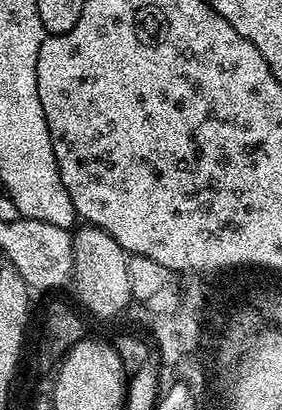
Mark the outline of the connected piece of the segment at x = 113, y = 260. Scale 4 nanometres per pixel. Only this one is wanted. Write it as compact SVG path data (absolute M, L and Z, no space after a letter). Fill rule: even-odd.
M83 225L73 235L73 287L79 290L79 299L95 315L111 319L127 306L132 306L131 282L127 268L128 254L109 233L99 227Z

